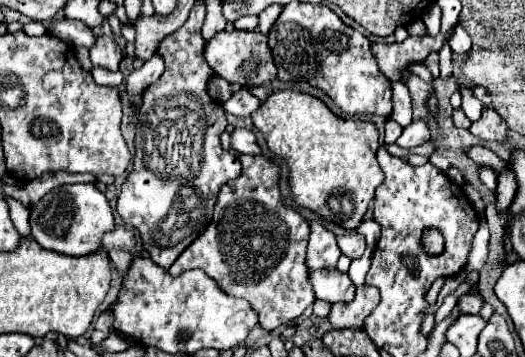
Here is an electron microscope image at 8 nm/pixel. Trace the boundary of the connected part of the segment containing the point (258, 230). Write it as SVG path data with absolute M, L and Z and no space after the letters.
M239 155L239 159L243 173L223 185L211 225L179 255L169 273L177 277L183 271L201 267L227 295L247 299L259 313L261 329L273 331L295 321L315 301L305 265L309 223L283 205L279 191L281 171L269 157Z

